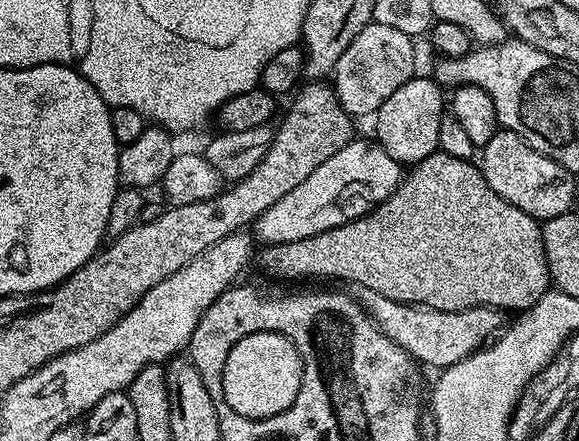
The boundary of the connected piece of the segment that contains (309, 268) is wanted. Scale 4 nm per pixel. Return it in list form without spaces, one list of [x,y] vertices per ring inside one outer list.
[[[438,150],[430,158],[411,165],[390,198],[368,215],[310,238],[261,247],[258,260],[260,256],[266,271],[284,278],[334,276],[394,298],[399,304],[421,304],[451,312],[499,308],[505,313],[519,314],[530,310],[550,291],[541,227],[541,221],[494,194],[484,173],[472,160],[454,158],[454,154]]]

